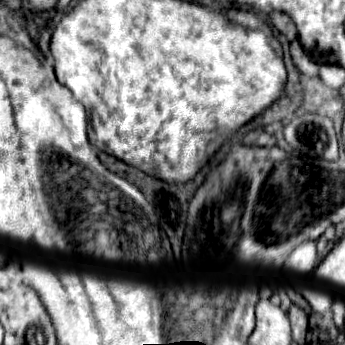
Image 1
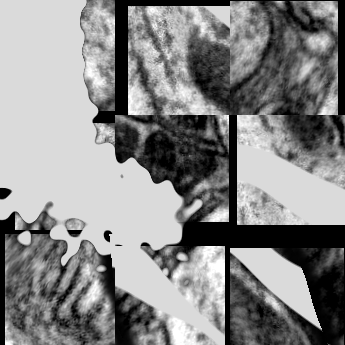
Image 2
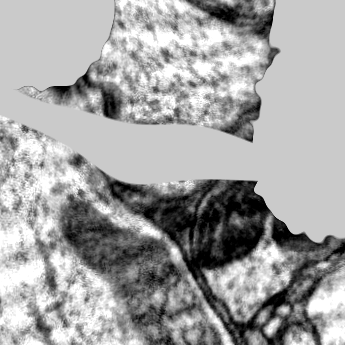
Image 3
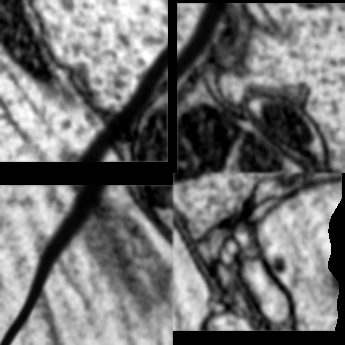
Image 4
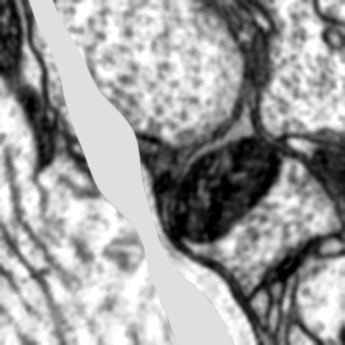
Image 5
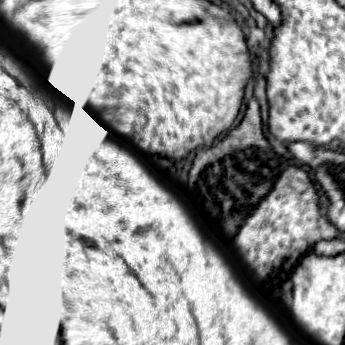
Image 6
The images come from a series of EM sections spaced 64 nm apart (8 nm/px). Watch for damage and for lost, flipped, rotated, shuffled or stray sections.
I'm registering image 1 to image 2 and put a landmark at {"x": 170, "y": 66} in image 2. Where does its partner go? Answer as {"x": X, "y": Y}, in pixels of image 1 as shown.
{"x": 26, "y": 193}

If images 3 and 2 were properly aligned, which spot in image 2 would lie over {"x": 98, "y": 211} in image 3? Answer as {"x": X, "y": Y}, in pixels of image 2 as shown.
{"x": 237, "y": 285}

